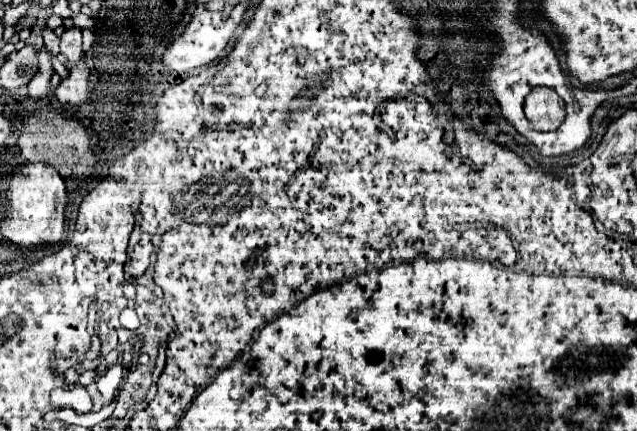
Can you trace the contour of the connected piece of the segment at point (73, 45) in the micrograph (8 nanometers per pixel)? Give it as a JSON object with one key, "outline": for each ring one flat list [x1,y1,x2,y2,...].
{"outline":[[69,27,65,29,65,33,61,35,61,53,67,59,69,65,77,63,83,59,83,51,81,51,81,29,79,27]]}

